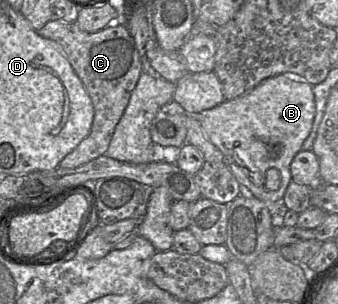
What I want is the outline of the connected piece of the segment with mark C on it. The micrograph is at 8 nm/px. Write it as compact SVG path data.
M122 16L120 21L95 33L81 30L76 23L59 20L47 22L37 30L37 33L61 46L62 52L85 86L94 106L94 119L89 134L59 165L63 168L76 168L107 152L115 128L142 73L142 58Z

